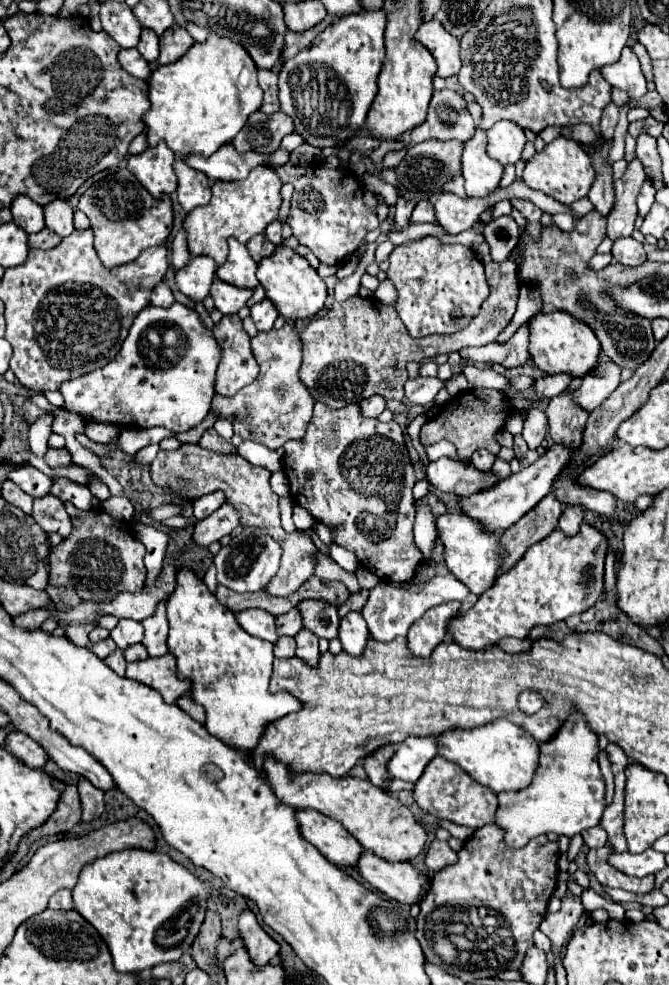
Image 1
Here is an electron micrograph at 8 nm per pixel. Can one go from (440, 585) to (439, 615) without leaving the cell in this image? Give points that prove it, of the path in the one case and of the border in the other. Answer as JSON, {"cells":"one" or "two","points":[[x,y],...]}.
{"cells":"two","points":[[407,637],[410,626],[412,626],[412,624],[415,621],[418,621],[430,608],[451,601],[458,601],[459,603],[461,603]]}

